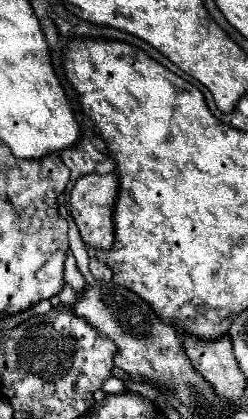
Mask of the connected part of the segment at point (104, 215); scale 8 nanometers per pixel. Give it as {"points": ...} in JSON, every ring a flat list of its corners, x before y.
{"points":[[88,173,74,183,70,191,70,213,76,221,76,227,80,231,84,245,94,249,108,249,114,243,112,209,114,209,116,193,118,193,118,179,114,173,106,173,106,175]]}

